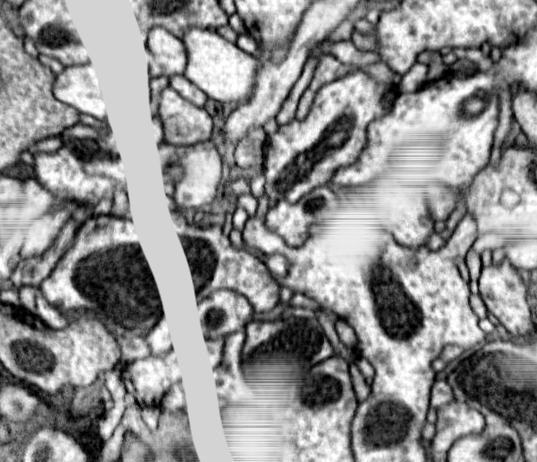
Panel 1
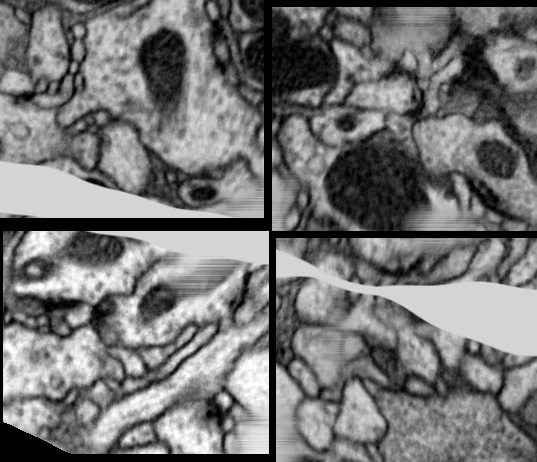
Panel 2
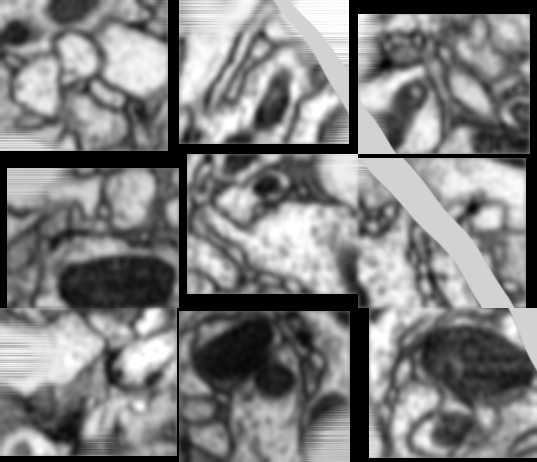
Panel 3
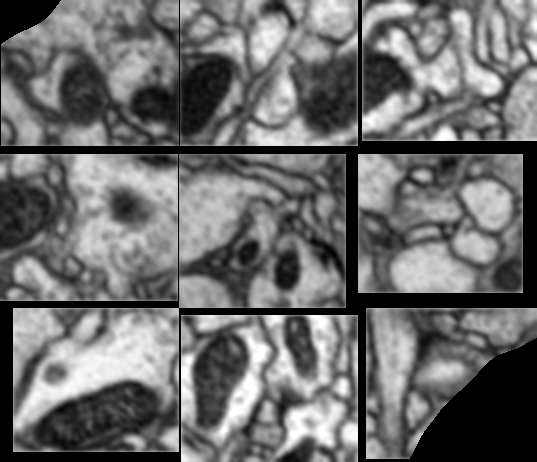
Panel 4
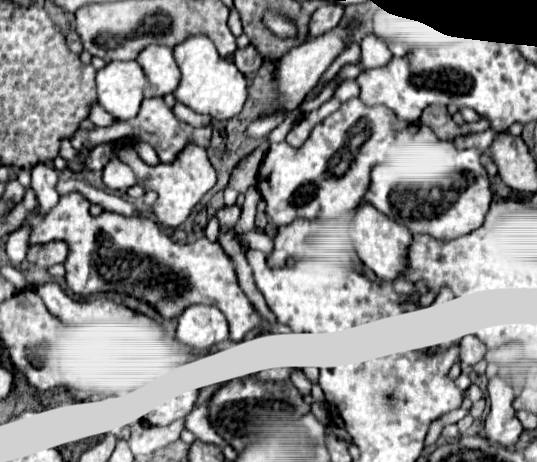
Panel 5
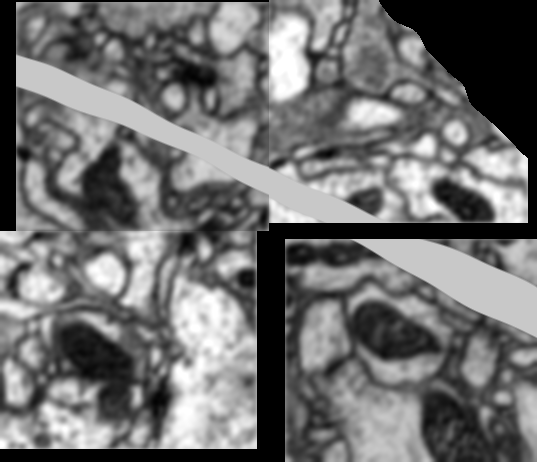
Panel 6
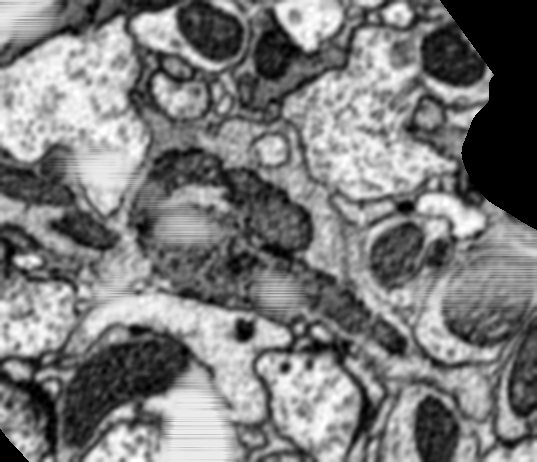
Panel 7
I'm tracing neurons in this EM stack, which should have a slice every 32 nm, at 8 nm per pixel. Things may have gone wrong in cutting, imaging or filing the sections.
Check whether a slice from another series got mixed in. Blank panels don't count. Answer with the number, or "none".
7

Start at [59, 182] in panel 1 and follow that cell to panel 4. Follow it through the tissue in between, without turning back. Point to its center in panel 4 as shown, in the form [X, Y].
[482, 118]

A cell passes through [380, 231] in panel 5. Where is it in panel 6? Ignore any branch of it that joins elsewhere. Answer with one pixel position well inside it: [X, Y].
[324, 339]

